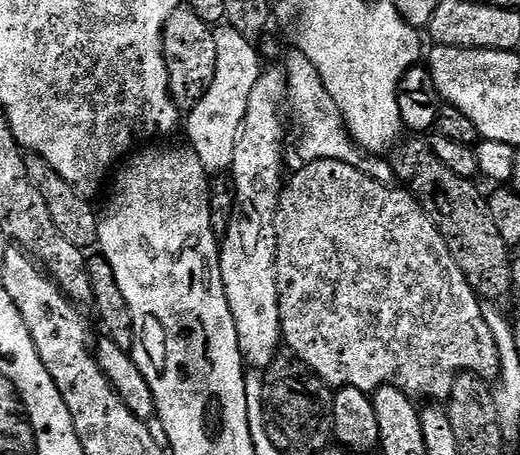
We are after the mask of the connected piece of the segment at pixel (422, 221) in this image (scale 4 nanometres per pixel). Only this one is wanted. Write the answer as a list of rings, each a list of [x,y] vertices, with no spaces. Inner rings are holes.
[[[320,160],[303,163],[300,170],[285,181],[275,213],[277,238],[277,290],[279,292],[279,321],[282,324],[282,337],[285,347],[299,360],[305,362],[324,383],[339,388],[355,388],[367,394],[374,393],[385,384],[411,398],[423,396],[426,402],[446,402],[452,394],[453,383],[464,372],[474,372],[487,381],[498,375],[500,354],[488,322],[484,322],[483,301],[475,292],[449,253],[448,246],[433,224],[432,218],[418,203],[414,193],[402,186],[391,186],[373,180],[354,165],[347,162]]]

